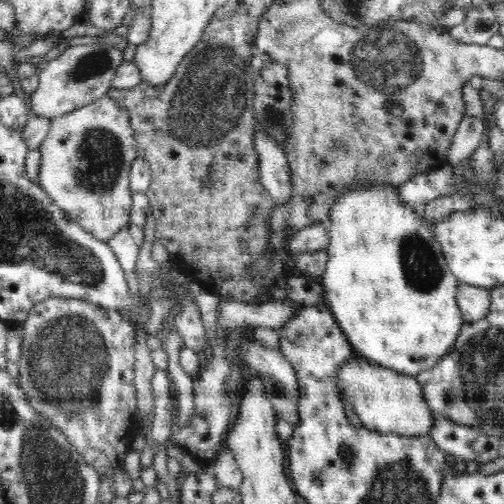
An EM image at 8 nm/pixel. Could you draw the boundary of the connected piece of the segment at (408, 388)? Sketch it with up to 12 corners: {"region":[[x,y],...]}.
{"region":[[355,356],[336,372],[362,426],[430,435],[435,416],[415,377]]}

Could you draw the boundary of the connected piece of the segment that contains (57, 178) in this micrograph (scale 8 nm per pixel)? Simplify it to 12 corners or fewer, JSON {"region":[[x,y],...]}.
{"region":[[105,96],[51,121],[37,183],[106,242],[138,149]]}

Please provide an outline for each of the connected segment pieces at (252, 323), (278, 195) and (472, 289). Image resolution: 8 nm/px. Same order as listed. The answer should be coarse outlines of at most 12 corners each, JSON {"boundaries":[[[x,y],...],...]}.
{"boundaries":[[[221,299],[218,324],[281,329],[297,311],[289,300]],[[258,129],[259,175],[276,204],[291,199],[291,176],[282,146]],[[460,282],[456,300],[465,322],[490,310],[487,288]]]}

